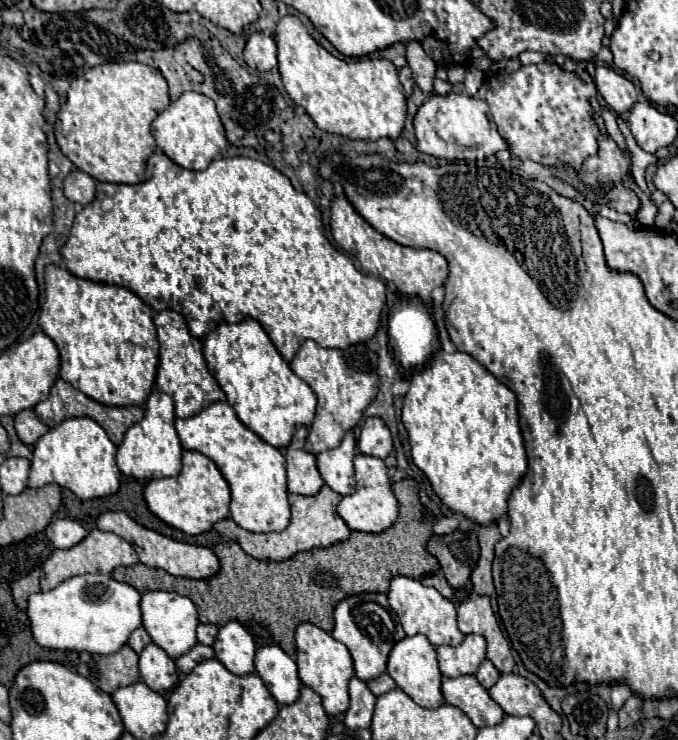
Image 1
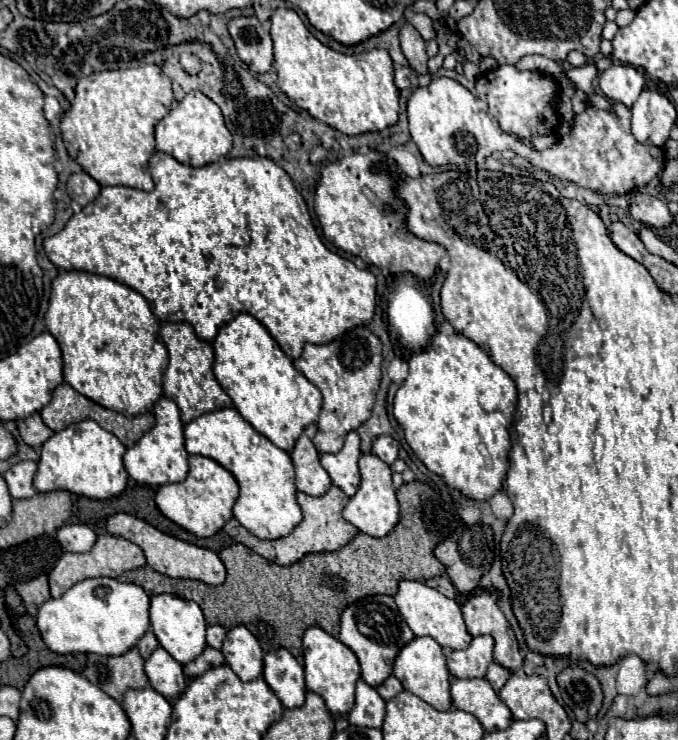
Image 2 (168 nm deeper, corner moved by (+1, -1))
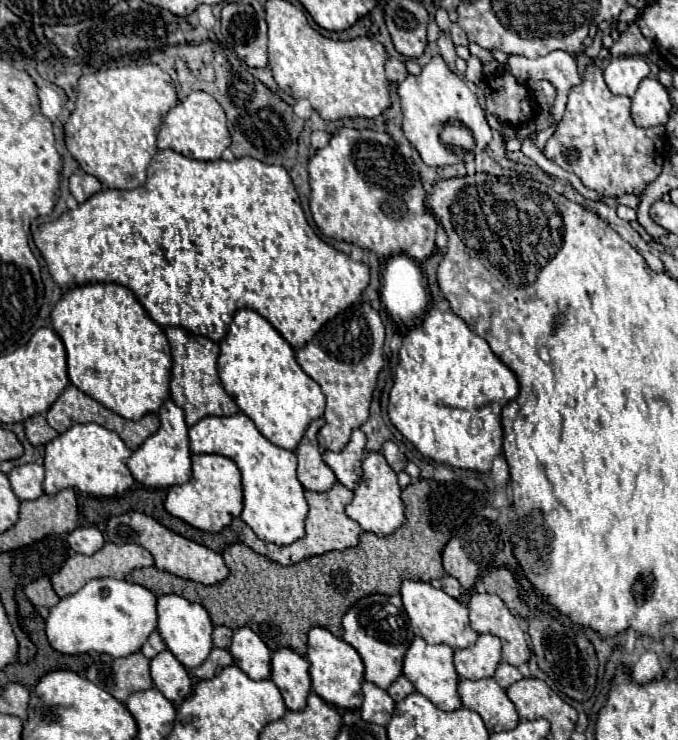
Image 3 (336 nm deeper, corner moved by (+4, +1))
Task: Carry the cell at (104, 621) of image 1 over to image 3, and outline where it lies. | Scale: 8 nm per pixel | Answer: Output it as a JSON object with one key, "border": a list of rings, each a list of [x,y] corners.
{"border":[[[117,578],[89,580],[75,594],[61,598],[45,620],[49,644],[61,654],[83,654],[89,650],[121,658],[137,652],[157,628],[157,598],[143,586]]]}

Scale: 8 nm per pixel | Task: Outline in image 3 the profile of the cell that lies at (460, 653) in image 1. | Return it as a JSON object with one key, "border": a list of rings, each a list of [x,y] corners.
{"border":[[[481,634],[471,648],[455,650],[455,668],[459,678],[479,680],[493,676],[501,662],[501,642],[493,634]]]}

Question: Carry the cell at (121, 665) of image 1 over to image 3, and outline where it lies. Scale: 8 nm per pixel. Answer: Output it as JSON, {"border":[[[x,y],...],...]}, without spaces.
{"border":[[[141,652],[125,658],[101,654],[87,668],[87,678],[121,702],[125,702],[133,692],[153,688],[153,680],[149,676],[149,658],[145,658]]]}

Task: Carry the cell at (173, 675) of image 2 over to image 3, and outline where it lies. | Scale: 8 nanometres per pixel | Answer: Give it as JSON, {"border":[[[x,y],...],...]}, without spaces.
{"border":[[[169,650],[159,652],[151,660],[151,678],[155,688],[173,704],[181,704],[191,694],[191,678]]]}

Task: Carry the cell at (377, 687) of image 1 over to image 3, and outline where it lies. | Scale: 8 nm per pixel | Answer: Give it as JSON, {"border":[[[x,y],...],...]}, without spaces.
{"border":[[[399,676],[389,688],[387,688],[387,694],[395,700],[395,702],[401,702],[405,696],[409,696],[411,692],[415,692],[413,684],[405,678],[405,676]]]}

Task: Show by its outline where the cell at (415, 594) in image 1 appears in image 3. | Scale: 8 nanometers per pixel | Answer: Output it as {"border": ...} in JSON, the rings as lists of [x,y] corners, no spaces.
{"border":[[[403,580],[401,584],[401,600],[403,608],[409,616],[413,634],[423,638],[427,644],[447,644],[453,650],[469,648],[477,640],[477,632],[469,626],[469,612],[467,606],[457,602],[455,598],[447,596],[443,590],[433,588],[429,582],[415,582],[415,580]]]}

